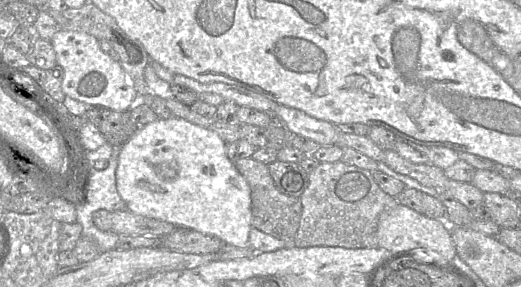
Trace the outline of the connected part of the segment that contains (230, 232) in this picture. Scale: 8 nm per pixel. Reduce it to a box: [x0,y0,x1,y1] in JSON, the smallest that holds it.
[116,117,252,247]

